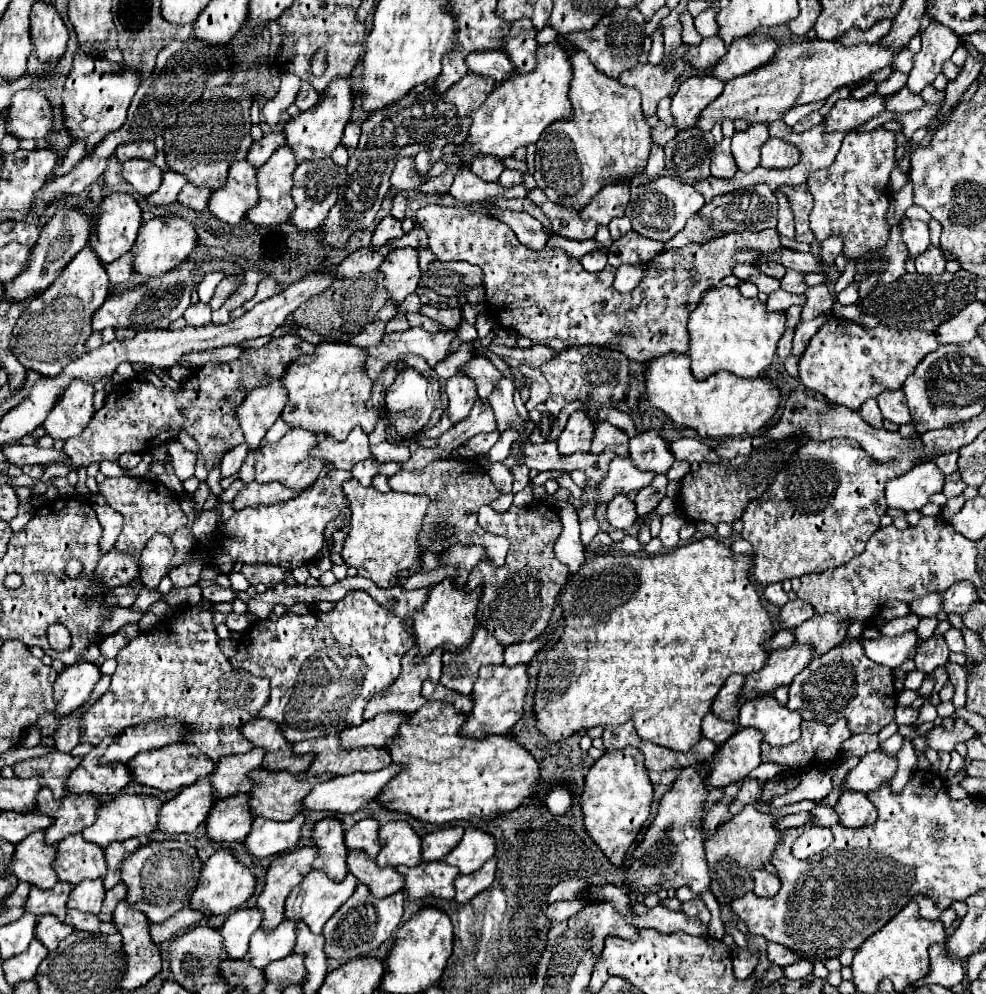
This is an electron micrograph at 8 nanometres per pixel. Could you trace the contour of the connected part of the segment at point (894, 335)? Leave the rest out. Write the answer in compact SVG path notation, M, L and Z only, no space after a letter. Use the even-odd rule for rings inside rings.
M830 316L808 342L800 356L800 382L814 392L824 394L832 404L858 410L864 400L876 398L882 390L902 388L916 364L938 346L936 334L922 330L896 332L886 326L866 328L846 318Z

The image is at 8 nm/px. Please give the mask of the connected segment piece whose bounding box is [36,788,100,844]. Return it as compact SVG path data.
M42 788L36 798L36 810L52 816L56 822L46 830L46 842L58 844L68 834L82 832L86 826L96 822L96 812L100 808L100 800L92 794L80 796L64 796L62 800L54 800L48 788Z

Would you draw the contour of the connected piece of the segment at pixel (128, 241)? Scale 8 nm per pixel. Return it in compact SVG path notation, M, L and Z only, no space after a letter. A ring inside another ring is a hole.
M114 192L106 196L100 202L100 206L94 210L94 228L92 228L88 246L92 246L92 250L98 254L102 264L110 264L122 254L132 250L132 244L136 242L136 232L140 226L142 226L142 210L138 202L130 194Z

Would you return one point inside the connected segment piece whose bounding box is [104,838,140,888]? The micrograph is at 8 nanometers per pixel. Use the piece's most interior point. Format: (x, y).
(117, 851)

